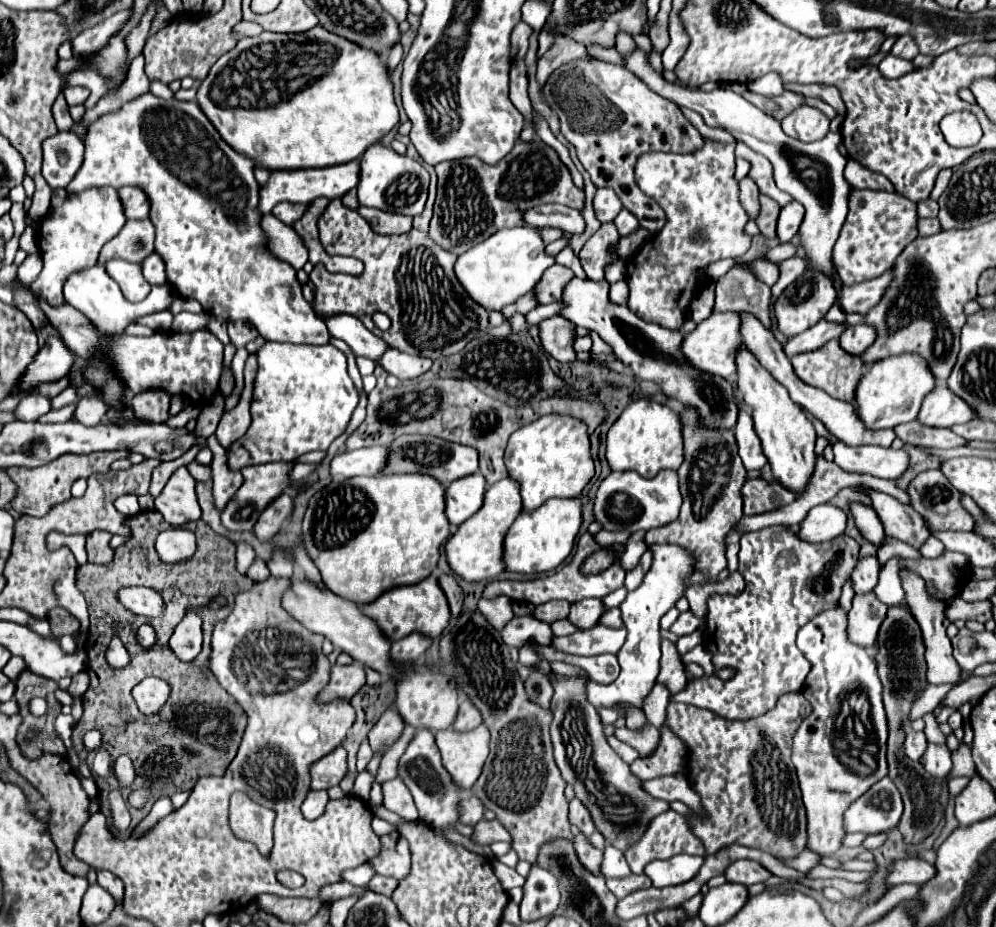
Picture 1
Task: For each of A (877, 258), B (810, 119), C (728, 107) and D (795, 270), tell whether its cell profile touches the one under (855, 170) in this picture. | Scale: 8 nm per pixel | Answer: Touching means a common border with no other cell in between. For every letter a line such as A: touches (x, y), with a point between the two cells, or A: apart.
A: touches (872, 189)
B: apart
C: touches (844, 175)
D: apart

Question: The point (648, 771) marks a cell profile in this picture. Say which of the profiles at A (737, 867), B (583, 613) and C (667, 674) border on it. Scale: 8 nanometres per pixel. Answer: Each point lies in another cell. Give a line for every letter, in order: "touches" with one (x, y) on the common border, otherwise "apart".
A: apart
B: apart
C: apart

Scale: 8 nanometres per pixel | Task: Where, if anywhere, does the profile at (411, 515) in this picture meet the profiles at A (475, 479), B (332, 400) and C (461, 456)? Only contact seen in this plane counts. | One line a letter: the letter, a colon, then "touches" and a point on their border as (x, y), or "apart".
A: touches (445, 505)
B: apart
C: touches (417, 472)

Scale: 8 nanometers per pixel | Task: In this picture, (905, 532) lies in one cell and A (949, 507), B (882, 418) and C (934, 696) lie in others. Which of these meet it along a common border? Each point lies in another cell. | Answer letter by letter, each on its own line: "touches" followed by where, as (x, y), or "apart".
A: touches (917, 512)
B: apart
C: apart

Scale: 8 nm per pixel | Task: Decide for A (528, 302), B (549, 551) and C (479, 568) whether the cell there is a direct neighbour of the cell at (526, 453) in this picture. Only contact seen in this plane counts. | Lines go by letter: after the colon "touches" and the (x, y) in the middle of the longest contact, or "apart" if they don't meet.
A: apart
B: touches (549, 500)
C: touches (519, 490)

